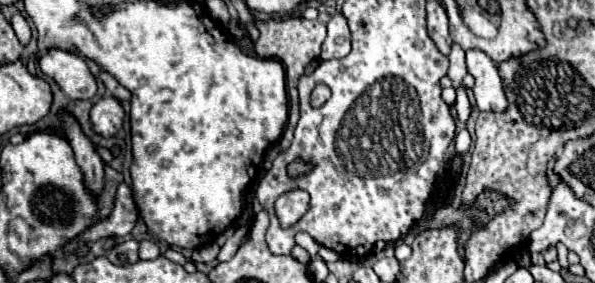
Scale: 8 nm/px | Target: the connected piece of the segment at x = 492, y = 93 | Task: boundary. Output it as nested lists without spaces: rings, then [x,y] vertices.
[[[467,50],[467,70],[475,78],[475,100],[479,110],[501,112],[507,106],[495,62],[483,50]]]

